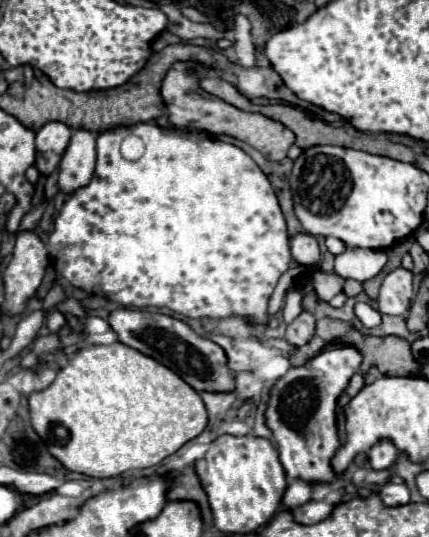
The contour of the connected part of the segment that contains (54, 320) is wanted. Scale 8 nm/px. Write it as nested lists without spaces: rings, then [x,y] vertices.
[[[58,310],[48,312],[48,316],[46,316],[46,326],[48,326],[50,332],[58,332],[64,324],[66,324],[66,318],[64,318],[62,312],[58,312]]]

